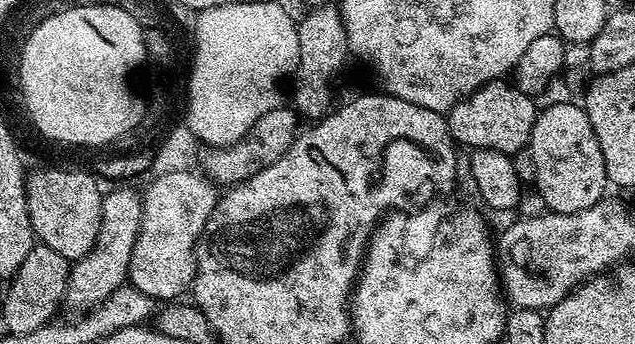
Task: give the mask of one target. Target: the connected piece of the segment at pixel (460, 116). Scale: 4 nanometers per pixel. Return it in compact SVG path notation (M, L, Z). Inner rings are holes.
M502 78L491 80L450 105L446 127L459 145L467 144L467 149L487 148L513 154L529 145L536 115L534 103L531 97L525 96L512 82Z

